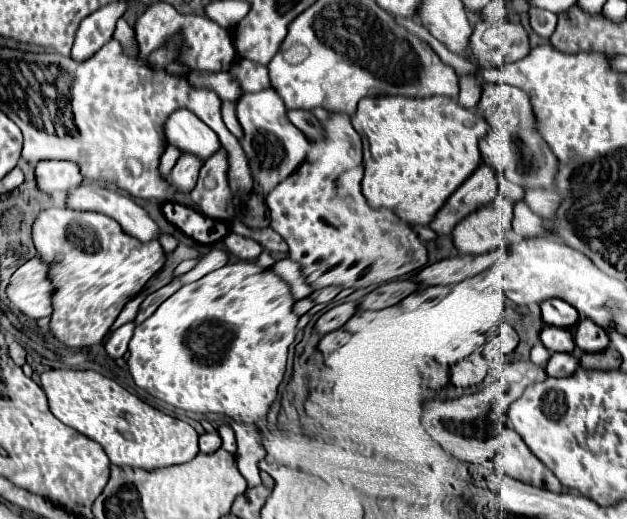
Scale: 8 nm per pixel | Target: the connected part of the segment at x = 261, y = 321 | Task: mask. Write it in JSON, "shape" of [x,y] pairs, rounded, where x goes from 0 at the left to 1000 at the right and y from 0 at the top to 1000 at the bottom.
{"shape":[[[383,501],[329,528],[316,543],[290,551],[252,590],[242,613],[217,628],[207,655],[204,705],[214,736],[226,751],[290,790],[319,798],[360,798],[373,809],[367,821],[380,848],[376,894],[396,925],[396,940],[405,940],[418,929],[411,890],[424,879],[424,867],[418,863],[408,817],[427,798],[427,786],[437,775],[456,717],[459,667],[472,651],[472,624],[478,617],[466,601],[469,582],[472,578],[466,570],[463,547],[437,528],[434,516],[415,516],[408,505]]]}

